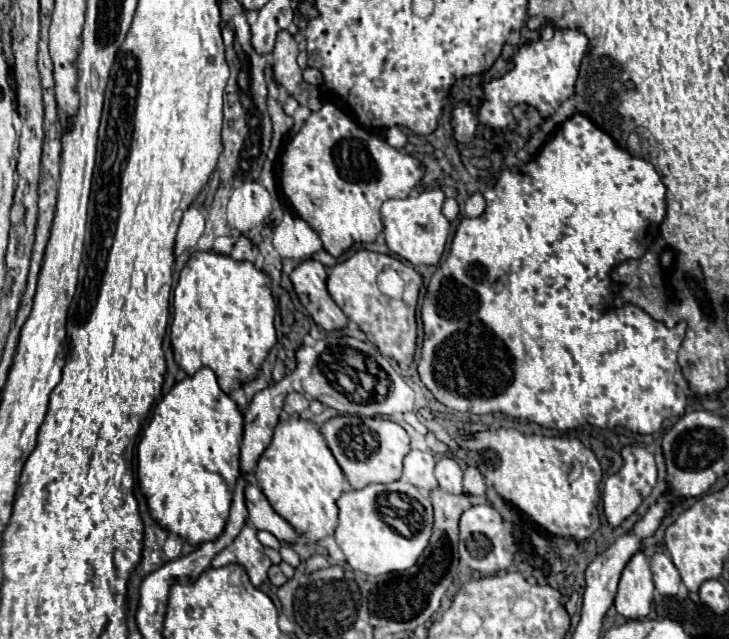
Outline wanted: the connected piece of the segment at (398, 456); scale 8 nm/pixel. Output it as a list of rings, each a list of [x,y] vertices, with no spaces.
[[[340,415],[320,427],[330,451],[340,463],[346,481],[352,489],[364,489],[372,483],[392,483],[402,475],[402,459],[410,451],[408,433],[394,421],[382,417],[352,417]]]

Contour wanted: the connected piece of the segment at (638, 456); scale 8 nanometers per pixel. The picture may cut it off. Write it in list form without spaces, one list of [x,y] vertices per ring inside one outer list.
[[[624,447],[622,449],[622,459],[624,465],[618,473],[610,475],[604,483],[604,515],[606,521],[612,529],[620,527],[640,505],[642,501],[650,495],[652,487],[656,485],[656,463],[654,463],[654,455],[648,453],[644,447]]]

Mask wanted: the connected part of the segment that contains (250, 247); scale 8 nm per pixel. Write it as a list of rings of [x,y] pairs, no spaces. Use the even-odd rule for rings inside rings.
[[[240,235],[234,243],[234,249],[232,249],[232,257],[236,257],[238,261],[240,259],[246,259],[246,261],[256,261],[258,257],[258,247],[244,235]]]

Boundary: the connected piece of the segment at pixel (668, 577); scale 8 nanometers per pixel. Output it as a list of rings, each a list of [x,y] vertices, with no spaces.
[[[656,553],[650,561],[650,569],[654,575],[654,585],[662,597],[672,597],[678,593],[680,573],[676,573],[676,567],[668,555]]]

